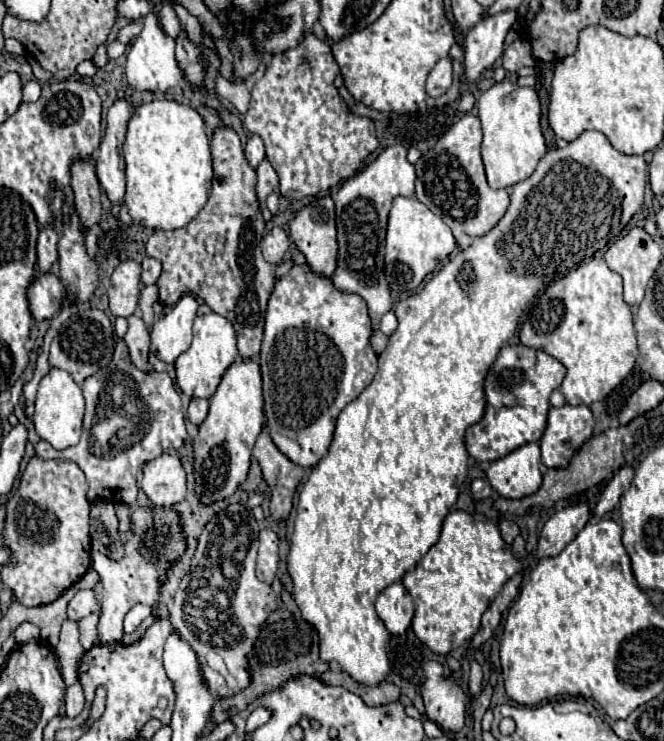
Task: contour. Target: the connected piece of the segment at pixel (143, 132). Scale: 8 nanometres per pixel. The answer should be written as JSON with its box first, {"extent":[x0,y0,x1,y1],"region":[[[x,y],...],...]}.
{"extent":[123,101,213,229],"region":[[[151,101],[135,109],[123,145],[127,163],[125,205],[135,223],[149,229],[181,229],[207,203],[213,169],[207,127],[201,115],[177,101]]]}

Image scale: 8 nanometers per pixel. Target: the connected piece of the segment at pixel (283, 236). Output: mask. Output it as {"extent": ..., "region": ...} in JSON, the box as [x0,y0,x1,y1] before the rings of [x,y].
{"extent":[261,227,289,263],"region":[[[271,227],[267,231],[267,235],[261,241],[261,249],[263,249],[263,257],[269,263],[281,263],[287,249],[289,249],[289,237],[281,227]]]}

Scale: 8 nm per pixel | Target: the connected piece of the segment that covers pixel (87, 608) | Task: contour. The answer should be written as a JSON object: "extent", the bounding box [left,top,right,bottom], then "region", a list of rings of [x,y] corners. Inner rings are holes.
{"extent":[67,591,99,621],"region":[[[79,591],[71,601],[69,601],[67,607],[67,617],[73,621],[79,621],[79,619],[97,611],[99,605],[97,605],[97,599],[95,599],[95,593],[93,591]]]}

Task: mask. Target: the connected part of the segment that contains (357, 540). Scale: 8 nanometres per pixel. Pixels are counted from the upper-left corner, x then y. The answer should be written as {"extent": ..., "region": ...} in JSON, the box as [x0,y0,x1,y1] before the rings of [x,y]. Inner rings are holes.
{"extent":[287,131,647,685],"region":[[[585,131],[585,133],[581,133],[581,137],[577,141],[569,143],[565,149],[549,151],[539,161],[535,173],[527,181],[521,181],[521,183],[511,187],[511,205],[509,205],[507,213],[503,215],[503,219],[487,235],[477,237],[471,243],[471,247],[459,251],[455,255],[455,259],[445,263],[443,269],[429,283],[425,283],[425,287],[419,295],[413,295],[413,297],[397,303],[395,315],[399,319],[399,327],[389,337],[387,349],[379,355],[379,369],[375,373],[373,383],[339,413],[329,453],[313,467],[311,475],[307,477],[307,481],[303,483],[303,487],[299,491],[297,519],[295,519],[295,529],[293,529],[293,535],[291,535],[291,547],[289,547],[289,553],[287,553],[287,573],[291,575],[291,581],[293,581],[293,599],[299,607],[299,611],[301,611],[301,617],[309,625],[313,625],[315,631],[319,633],[319,657],[321,657],[321,661],[325,661],[325,663],[337,661],[343,667],[343,671],[349,673],[349,677],[353,681],[363,683],[363,685],[379,685],[387,679],[387,675],[391,673],[389,659],[387,659],[389,633],[387,633],[387,627],[383,625],[383,621],[379,619],[379,615],[375,611],[375,599],[379,597],[379,593],[385,587],[401,581],[405,573],[413,571],[417,567],[417,563],[421,561],[421,557],[439,539],[443,519],[451,511],[451,507],[455,505],[459,487],[467,477],[469,455],[465,451],[463,435],[465,435],[467,427],[475,425],[483,415],[483,407],[485,407],[483,379],[485,379],[489,367],[493,365],[499,349],[513,337],[521,311],[537,295],[537,291],[541,287],[545,287],[547,283],[551,283],[553,279],[563,277],[569,269],[577,267],[583,259],[589,259],[595,251],[603,249],[611,241],[611,235],[617,237],[623,231],[623,227],[631,221],[631,217],[643,205],[645,183],[647,183],[647,163],[645,163],[643,157],[623,155],[617,149],[613,149],[613,145],[609,143],[609,139],[603,133]],[[467,263],[471,263],[471,269],[473,269],[473,275],[475,275],[471,283],[467,283]]]}

